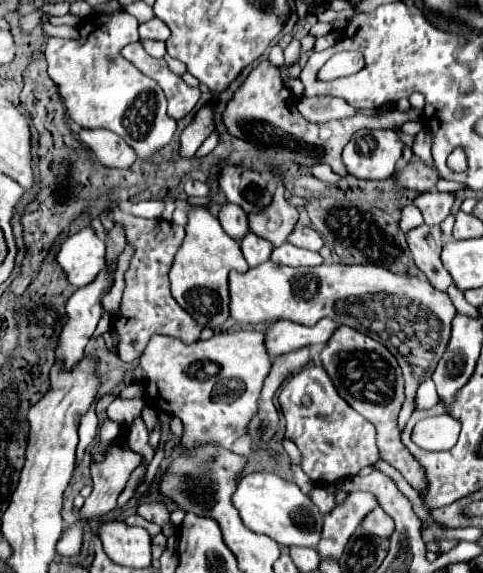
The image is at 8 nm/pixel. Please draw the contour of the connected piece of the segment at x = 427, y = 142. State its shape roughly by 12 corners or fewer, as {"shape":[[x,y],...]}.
{"shape":[[423,129],[415,135],[413,153],[433,163],[433,133]]}

